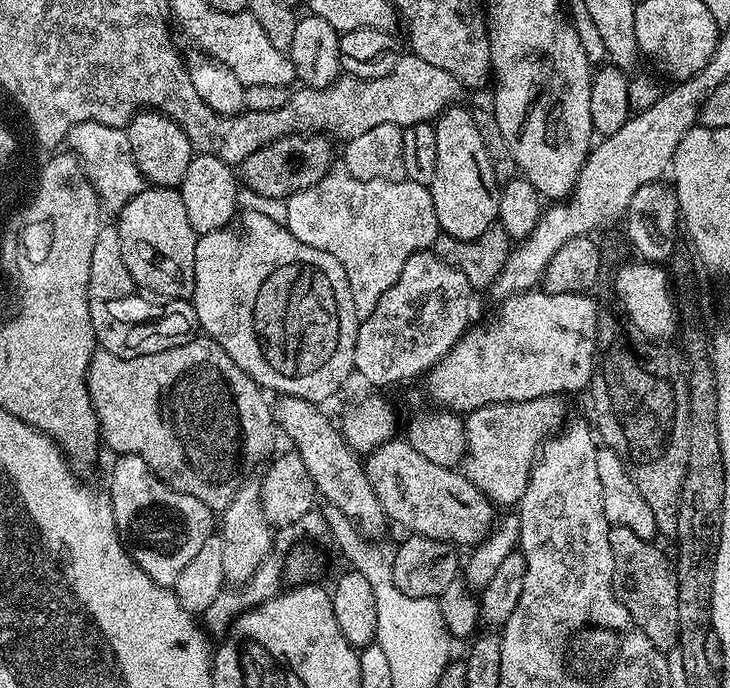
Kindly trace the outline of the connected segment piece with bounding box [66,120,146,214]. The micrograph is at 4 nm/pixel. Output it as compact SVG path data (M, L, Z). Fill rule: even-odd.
M87 120L78 122L68 131L67 147L71 149L84 167L88 180L94 186L94 190L101 205L108 208L112 214L119 213L121 208L130 202L146 186L144 176L138 170L138 162L134 162L134 154L130 150L127 131L114 126L102 126L102 122Z

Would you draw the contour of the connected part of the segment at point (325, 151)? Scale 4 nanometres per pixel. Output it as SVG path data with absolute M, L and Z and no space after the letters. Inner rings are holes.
M301 134L283 136L262 150L254 150L250 158L246 158L238 166L238 176L243 187L254 190L254 194L262 194L265 198L278 198L287 201L288 197L298 194L298 190L306 190L306 186L314 186L333 167L333 141L324 134Z

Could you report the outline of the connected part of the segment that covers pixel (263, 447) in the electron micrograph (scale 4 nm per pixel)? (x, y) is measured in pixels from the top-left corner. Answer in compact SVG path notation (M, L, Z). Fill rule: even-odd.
M198 334L193 340L182 346L174 346L170 350L158 350L154 354L142 354L134 358L115 356L109 352L97 350L92 355L92 361L88 367L88 393L92 399L92 408L96 411L96 417L100 423L100 438L105 449L109 448L112 454L141 456L146 462L146 466L150 466L150 470L156 473L160 479L165 480L171 488L198 498L198 502L206 502L206 506L213 510L223 510L232 501L234 494L240 489L240 485L251 473L248 471L259 460L265 459L264 461L267 461L273 451L273 449L271 450L272 432L274 433L272 409L269 401L267 399L264 401L265 393L259 384L255 384L236 365L234 358L230 358L230 354L226 354L226 350L222 350L222 346L218 346L218 342L214 342L209 336L203 334Z

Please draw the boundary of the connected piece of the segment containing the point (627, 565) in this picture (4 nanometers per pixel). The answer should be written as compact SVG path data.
M609 527L610 551L614 553L612 589L626 606L630 618L661 650L672 650L678 645L678 582L673 561L652 540L643 540L634 530Z

